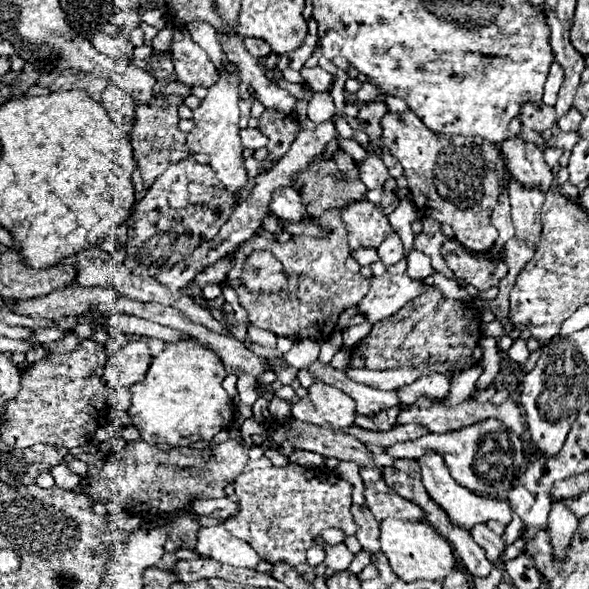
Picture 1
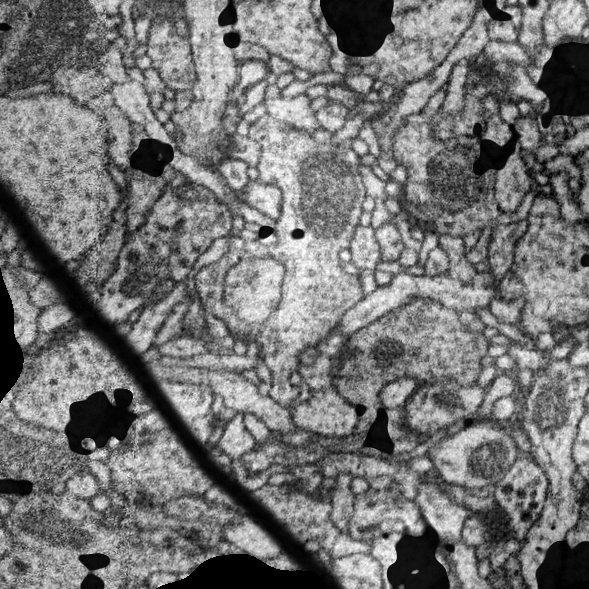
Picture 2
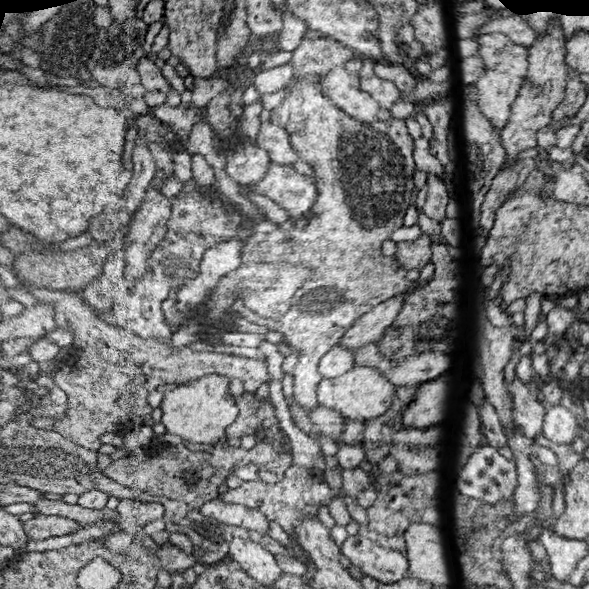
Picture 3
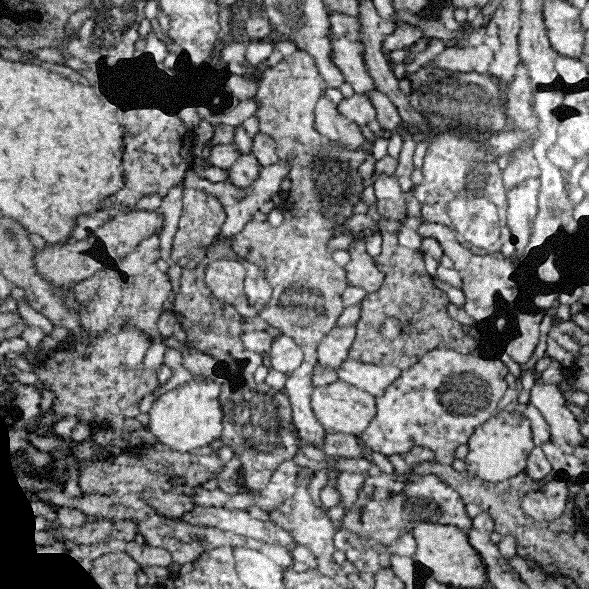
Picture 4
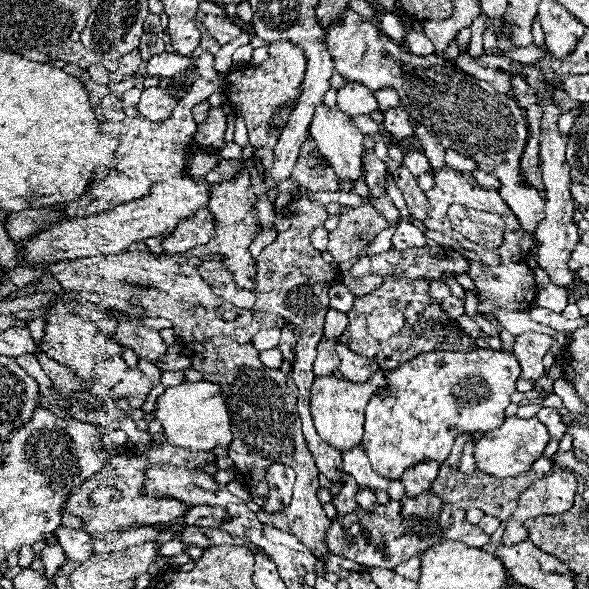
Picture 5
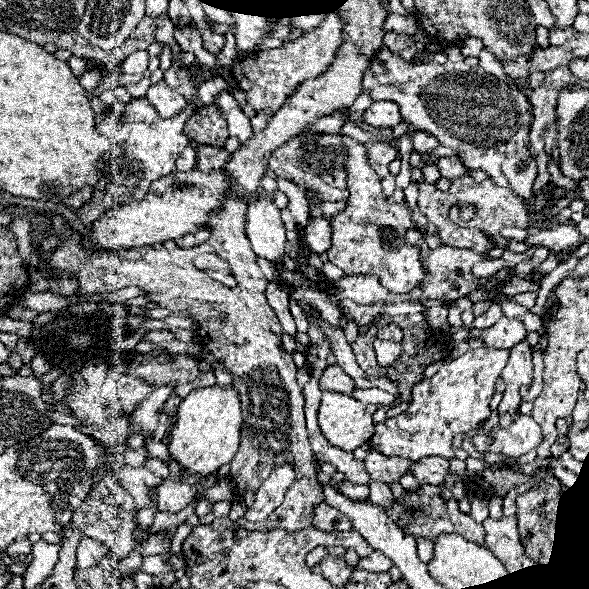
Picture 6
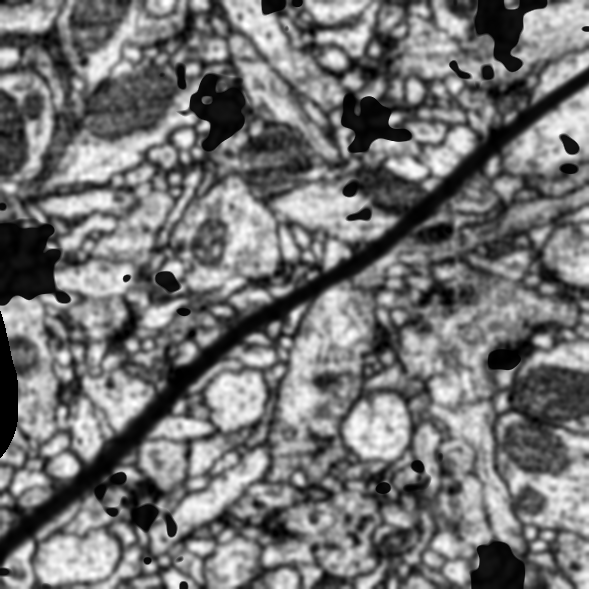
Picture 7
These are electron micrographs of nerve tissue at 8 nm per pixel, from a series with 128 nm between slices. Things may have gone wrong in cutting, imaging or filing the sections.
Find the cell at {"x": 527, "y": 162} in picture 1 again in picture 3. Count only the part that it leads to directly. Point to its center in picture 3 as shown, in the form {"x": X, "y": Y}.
{"x": 507, "y": 56}

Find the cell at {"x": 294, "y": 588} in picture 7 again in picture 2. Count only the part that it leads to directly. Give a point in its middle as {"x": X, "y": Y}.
{"x": 244, "y": 532}

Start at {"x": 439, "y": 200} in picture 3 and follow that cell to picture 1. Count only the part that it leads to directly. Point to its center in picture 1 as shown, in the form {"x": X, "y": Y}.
{"x": 391, "y": 252}

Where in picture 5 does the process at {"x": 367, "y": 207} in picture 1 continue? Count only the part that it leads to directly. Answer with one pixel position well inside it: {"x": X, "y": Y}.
{"x": 360, "y": 286}

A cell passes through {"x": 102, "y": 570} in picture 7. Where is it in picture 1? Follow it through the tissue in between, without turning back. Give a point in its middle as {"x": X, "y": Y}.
{"x": 417, "y": 551}

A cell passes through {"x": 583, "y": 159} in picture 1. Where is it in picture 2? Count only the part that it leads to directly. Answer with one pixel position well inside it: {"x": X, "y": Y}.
{"x": 570, "y": 207}

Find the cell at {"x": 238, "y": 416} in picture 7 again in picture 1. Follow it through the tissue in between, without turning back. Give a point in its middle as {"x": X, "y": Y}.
{"x": 327, "y": 407}

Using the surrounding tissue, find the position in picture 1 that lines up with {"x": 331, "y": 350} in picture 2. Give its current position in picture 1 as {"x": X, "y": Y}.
{"x": 330, "y": 351}

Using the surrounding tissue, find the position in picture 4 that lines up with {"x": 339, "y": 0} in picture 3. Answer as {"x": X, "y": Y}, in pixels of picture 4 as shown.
{"x": 320, "y": 22}

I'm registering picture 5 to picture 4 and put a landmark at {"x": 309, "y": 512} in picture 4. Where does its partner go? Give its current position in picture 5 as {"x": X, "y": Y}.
{"x": 309, "y": 528}

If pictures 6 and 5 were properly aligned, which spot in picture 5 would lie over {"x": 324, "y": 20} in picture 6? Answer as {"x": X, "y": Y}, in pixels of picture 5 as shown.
{"x": 298, "y": 11}

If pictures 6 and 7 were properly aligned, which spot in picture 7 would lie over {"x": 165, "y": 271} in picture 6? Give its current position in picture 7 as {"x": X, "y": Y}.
{"x": 412, "y": 255}

